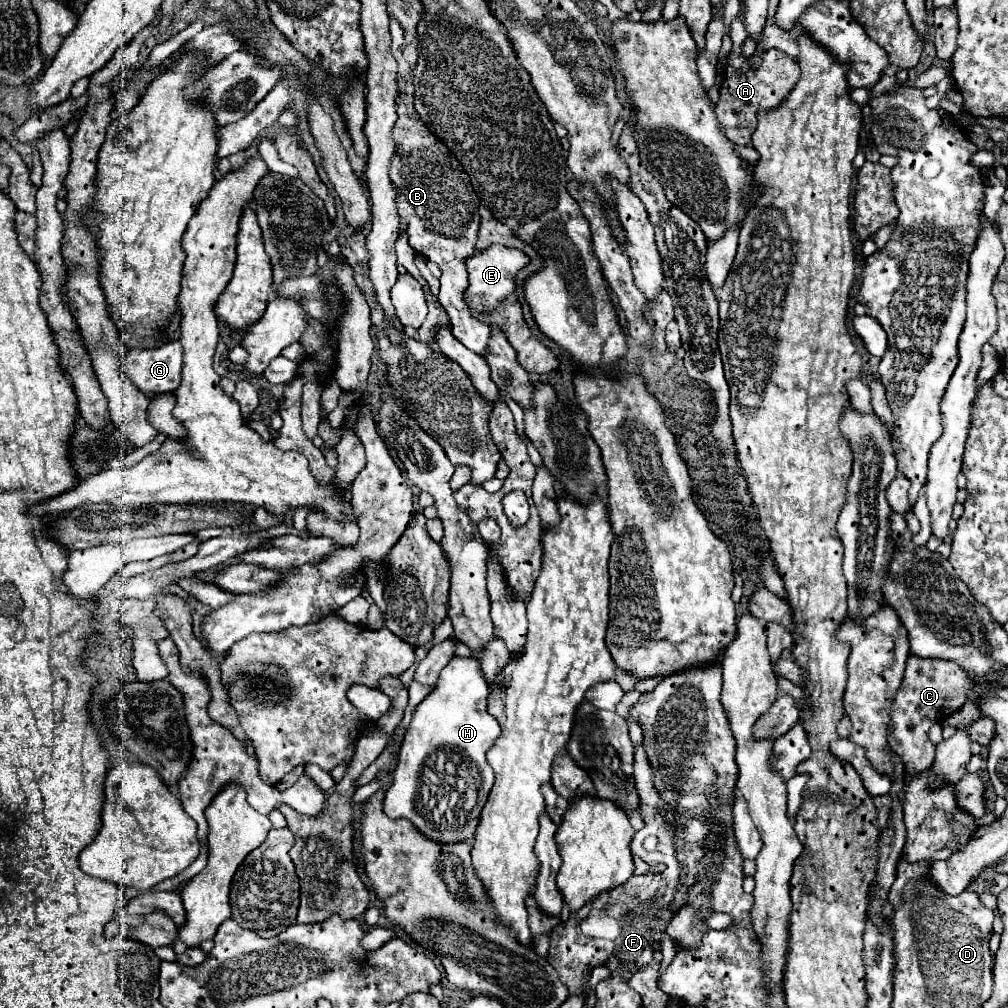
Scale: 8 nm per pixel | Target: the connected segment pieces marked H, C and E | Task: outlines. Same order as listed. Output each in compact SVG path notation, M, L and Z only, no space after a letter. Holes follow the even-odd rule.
M455 655L443 667L435 689L415 707L405 731L399 763L393 771L391 787L385 793L385 813L391 819L405 817L423 831L425 837L439 843L473 839L479 813L493 787L493 769L485 753L495 745L501 733L497 719L487 713L487 695L489 685L481 675L477 657ZM437 753L447 753L445 759L453 755L457 769L447 771L443 765L437 777L437 763L433 761Z
M909 655L907 659L907 667L903 673L903 681L893 697L893 705L891 705L891 719L889 719L889 747L903 759L905 763L905 773L909 777L917 777L919 773L927 771L933 765L935 759L935 745L927 739L927 731L931 725L941 723L945 717L949 717L951 713L959 711L965 703L965 693L963 689L967 689L967 685L971 685L971 677L967 675L967 671L963 671L959 665L955 665L955 661L947 661L947 659L921 659L915 655Z
M491 245L485 251L477 251L475 255L471 255L467 259L467 271L469 271L469 287L467 287L467 303L471 305L471 311L475 313L475 317L479 317L479 321L483 321L485 325L493 325L499 327L507 341L511 343L511 347L517 353L517 361L523 365L525 371L529 373L549 373L553 369L559 367L559 357L547 349L529 329L525 317L523 317L523 309L521 303L515 295L515 275L529 265L529 257L519 251L519 249L509 249L503 245Z

